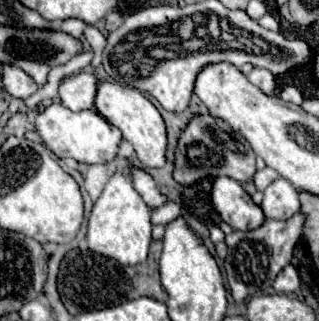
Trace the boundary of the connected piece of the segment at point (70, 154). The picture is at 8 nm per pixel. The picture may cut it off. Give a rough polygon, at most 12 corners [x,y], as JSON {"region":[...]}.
{"region":[[50,104],[36,132],[58,158],[114,160],[122,132],[96,110]]}

